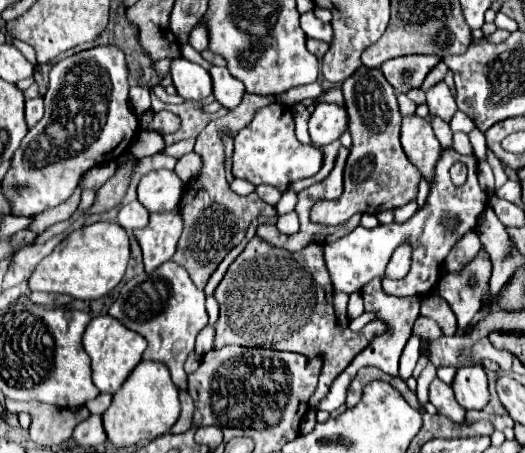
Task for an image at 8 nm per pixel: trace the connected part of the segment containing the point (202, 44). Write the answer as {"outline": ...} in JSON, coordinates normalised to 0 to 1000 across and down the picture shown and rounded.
{"outline":[[[377,53],[377,57],[366,66],[366,75],[362,75],[362,97],[366,97],[366,106],[373,106],[377,115],[385,115],[385,110],[396,106],[396,97],[400,97],[400,75],[396,75],[396,62],[392,62],[389,53]]]}

